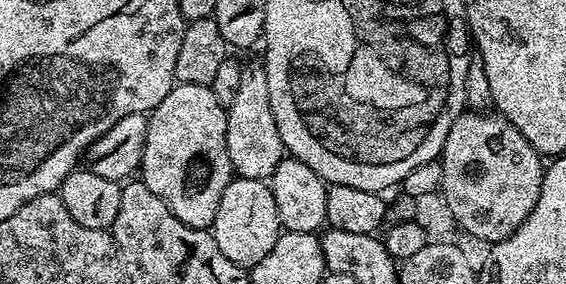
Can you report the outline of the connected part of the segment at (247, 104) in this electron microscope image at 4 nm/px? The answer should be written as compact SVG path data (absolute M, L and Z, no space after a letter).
M263 65L244 66L238 96L234 99L234 104L226 109L226 146L230 152L233 171L242 178L271 179L274 168L278 168L278 164L286 157L286 151L270 106L270 84L267 83Z

